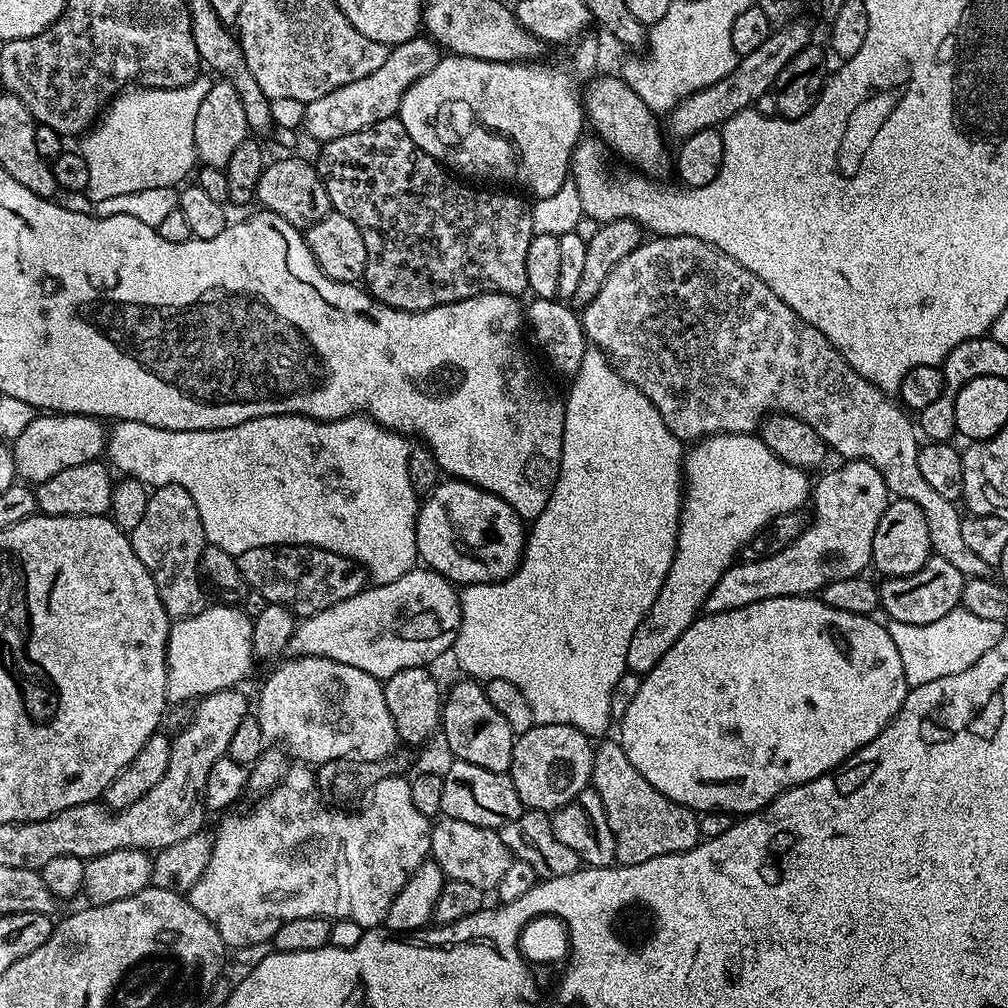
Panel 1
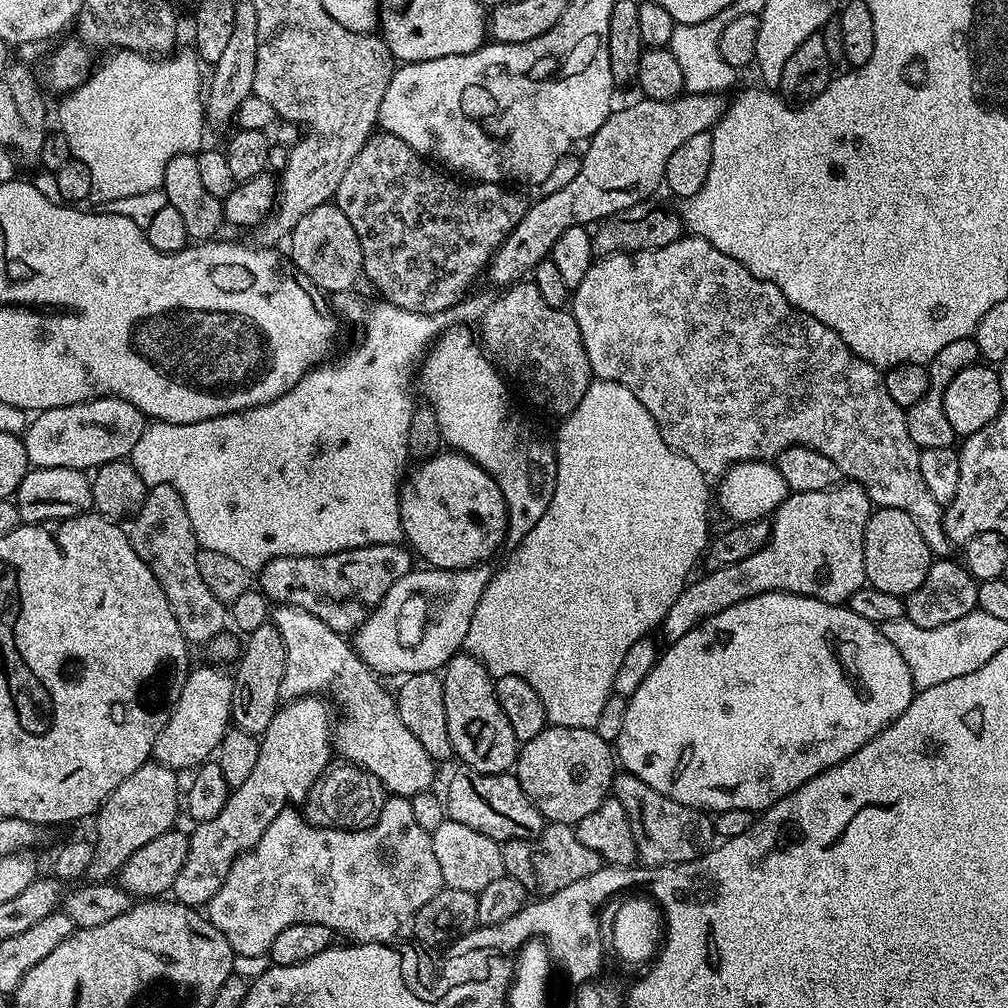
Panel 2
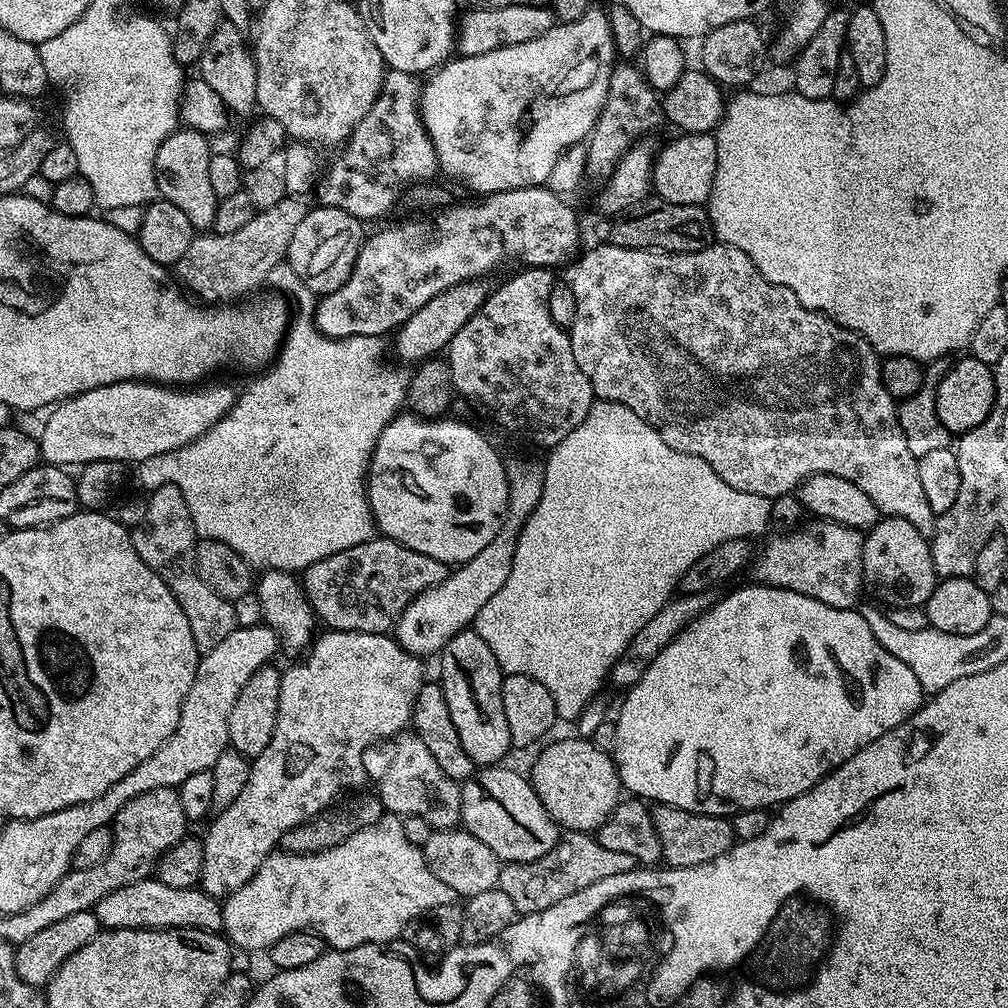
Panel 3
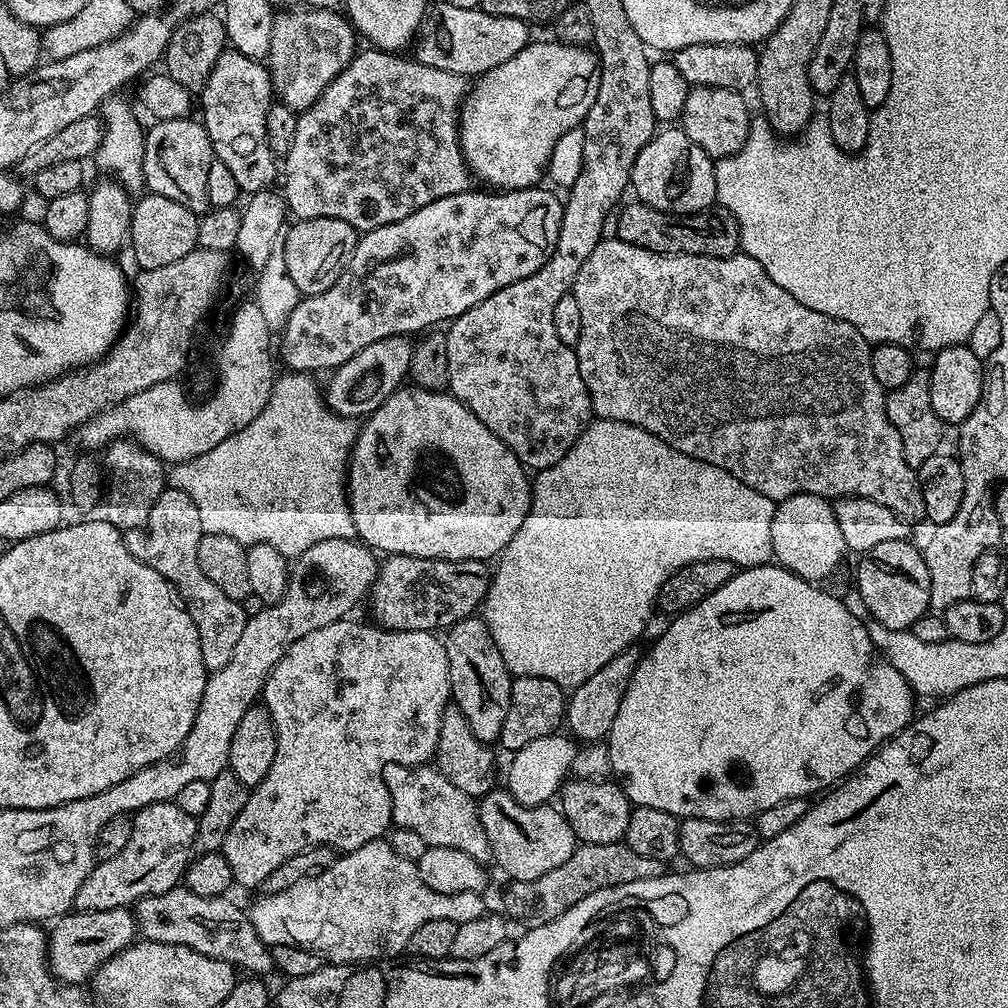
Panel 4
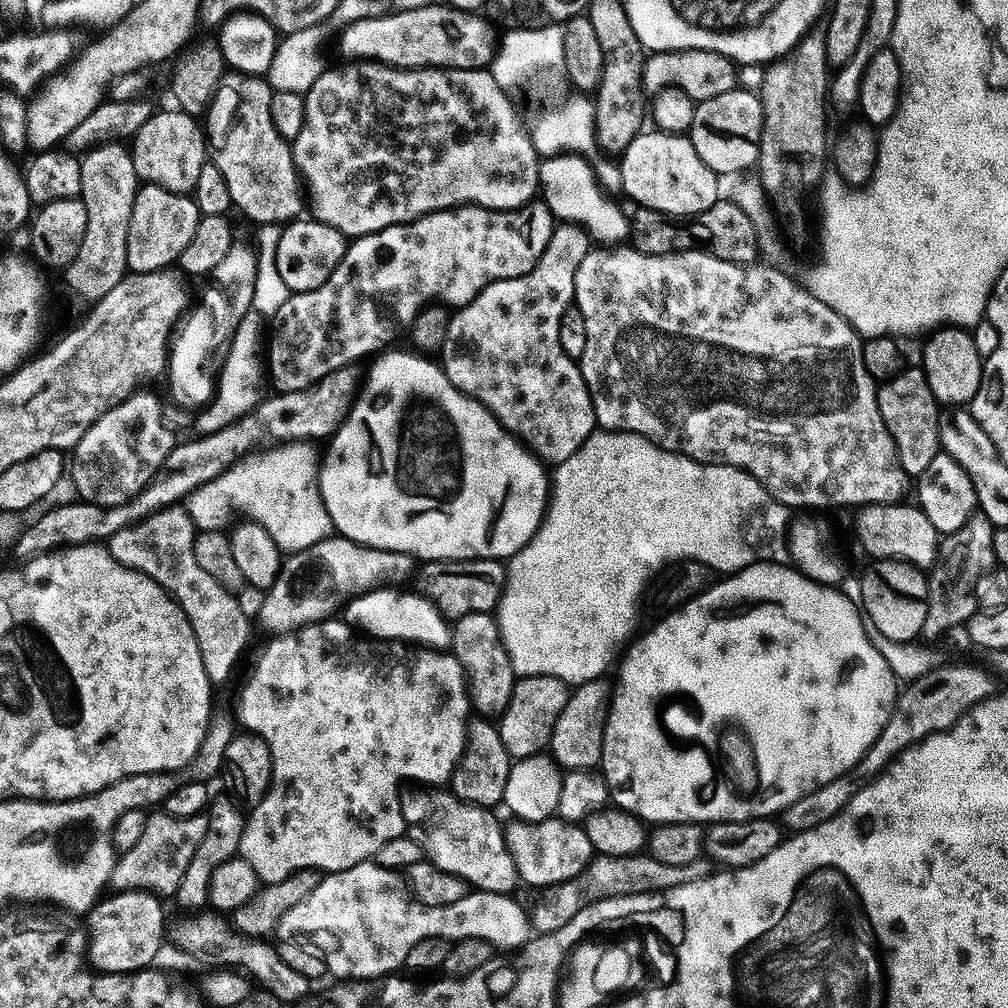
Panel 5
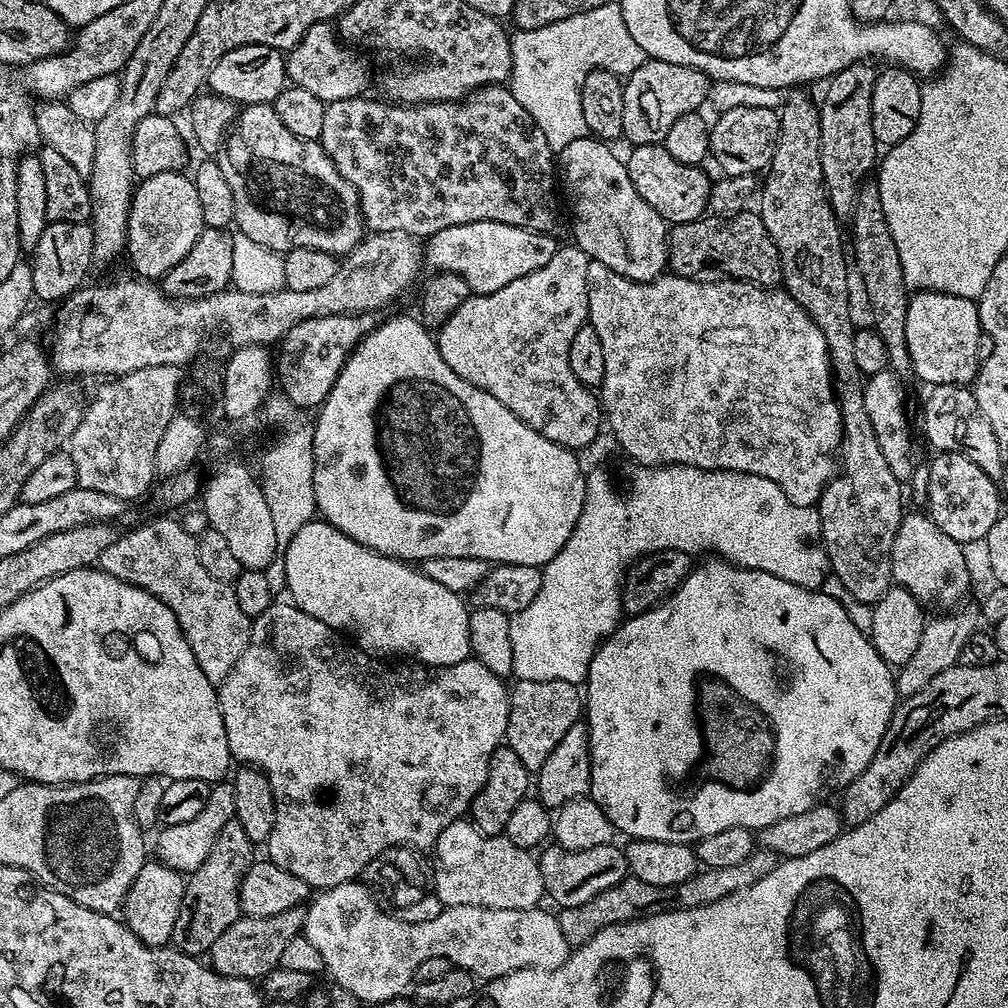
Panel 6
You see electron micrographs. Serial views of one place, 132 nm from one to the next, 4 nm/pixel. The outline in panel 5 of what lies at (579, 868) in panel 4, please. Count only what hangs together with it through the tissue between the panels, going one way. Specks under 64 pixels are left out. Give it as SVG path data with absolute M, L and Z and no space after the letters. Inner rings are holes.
M637 854L635 856L602 856L593 858L587 868L574 878L564 880L560 884L550 884L543 889L544 892L536 900L536 905L530 908L530 924L537 933L553 932L578 910L590 906L599 900L609 900L615 896L637 896L643 892L665 892L679 884L691 880L699 880L709 871L707 859L701 858L690 862L686 866L666 866L666 862L658 862L650 854Z

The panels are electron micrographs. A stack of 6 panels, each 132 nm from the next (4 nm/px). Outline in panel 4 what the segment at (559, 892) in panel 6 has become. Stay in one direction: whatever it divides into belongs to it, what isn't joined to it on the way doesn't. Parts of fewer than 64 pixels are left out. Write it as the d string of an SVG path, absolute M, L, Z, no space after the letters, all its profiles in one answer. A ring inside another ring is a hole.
M507 790L487 792L479 797L478 807L491 859L496 859L497 866L512 880L542 878L542 874L562 866L562 862L574 854L578 843L576 835L564 813L555 807L522 805Z

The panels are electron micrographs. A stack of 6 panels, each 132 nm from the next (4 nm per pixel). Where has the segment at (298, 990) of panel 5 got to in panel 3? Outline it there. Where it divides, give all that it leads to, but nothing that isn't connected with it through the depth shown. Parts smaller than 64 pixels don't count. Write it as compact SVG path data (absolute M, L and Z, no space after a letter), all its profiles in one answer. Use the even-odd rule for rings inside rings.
M149 878L114 890L95 906L95 914L101 929L126 930L127 928L193 928L203 932L219 933L224 927L224 910L221 901L206 894L200 887L174 890L166 882Z

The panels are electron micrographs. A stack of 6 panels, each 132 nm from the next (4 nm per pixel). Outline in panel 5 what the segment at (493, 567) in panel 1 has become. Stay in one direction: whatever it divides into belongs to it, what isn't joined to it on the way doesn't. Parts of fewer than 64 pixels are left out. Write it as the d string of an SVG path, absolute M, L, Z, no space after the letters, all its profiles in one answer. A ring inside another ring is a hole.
M393 350L385 351L383 354L377 355L375 359L371 361L372 369L368 372L368 381L363 381L362 387L359 389L358 395L355 400L352 401L352 408L348 411L346 419L340 423L340 428L336 432L333 432L330 439L327 441L328 453L323 453L322 463L320 466L320 483L318 485L322 498L324 499L324 505L326 510L330 514L332 519L333 529L339 535L345 536L346 539L352 540L355 544L364 544L368 548L381 548L387 552L401 552L407 556L415 558L417 561L428 560L427 562L452 562L457 558L462 560L499 560L503 561L505 558L510 558L518 550L522 550L526 545L532 541L532 535L540 528L540 523L544 520L544 514L548 507L548 501L550 499L550 476L546 471L544 473L545 465L541 463L539 459L525 445L521 444L511 432L507 432L499 422L496 421L496 417L493 416L492 411L484 405L478 403L473 396L467 396L466 393L460 392L450 382L450 378L446 378L443 367L439 363L431 364L429 357L424 354L413 354L408 352L392 352Z

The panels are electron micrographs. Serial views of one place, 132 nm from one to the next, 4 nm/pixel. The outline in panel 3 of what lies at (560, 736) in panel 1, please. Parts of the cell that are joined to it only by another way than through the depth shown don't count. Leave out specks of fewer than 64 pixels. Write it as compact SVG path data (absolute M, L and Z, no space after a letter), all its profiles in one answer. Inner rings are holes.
M588 738L558 740L548 745L539 754L530 771L530 779L532 788L552 820L569 832L595 833L604 825L606 818L610 818L622 799L622 785L615 759Z

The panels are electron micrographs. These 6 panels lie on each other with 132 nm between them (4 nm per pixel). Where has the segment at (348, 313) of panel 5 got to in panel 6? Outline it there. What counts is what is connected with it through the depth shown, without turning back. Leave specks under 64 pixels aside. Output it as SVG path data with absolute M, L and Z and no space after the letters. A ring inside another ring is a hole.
M466 222L458 226L446 226L446 230L438 230L427 237L423 245L424 264L437 272L449 272L466 278L466 286L470 286L473 294L489 296L494 290L502 290L502 286L510 286L514 278L522 278L526 274L534 274L534 270L542 270L550 258L554 258L558 247L555 235L546 232L535 232L522 226L510 226L506 222ZM371 312L359 314L345 314L342 316L314 316L298 322L286 335L279 341L278 349L274 356L274 376L278 381L279 391L291 404L296 405L301 410L315 409L323 404L328 391L332 388L340 368L347 360L349 352L356 347L357 343L364 339L378 323L377 317Z

